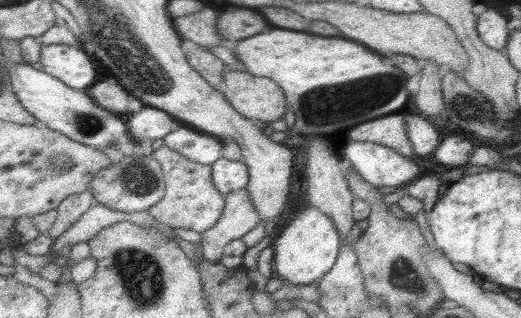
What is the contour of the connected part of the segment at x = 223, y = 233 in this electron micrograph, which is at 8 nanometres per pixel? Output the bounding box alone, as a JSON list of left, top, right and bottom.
[201,188,261,262]

